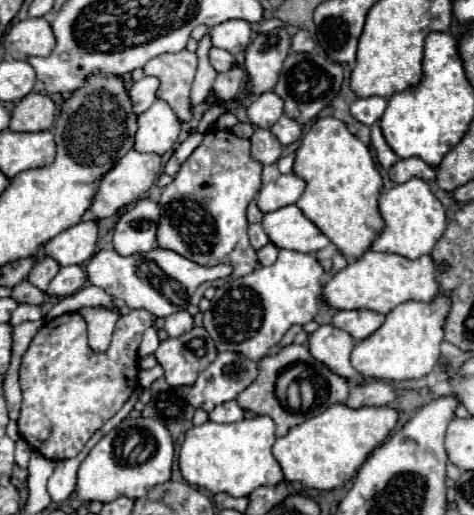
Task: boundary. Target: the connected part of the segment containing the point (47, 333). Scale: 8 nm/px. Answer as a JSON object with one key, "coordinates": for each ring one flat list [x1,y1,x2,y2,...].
{"coordinates":[[137,309,135,313,125,313,115,323,109,349,105,353,95,353,87,343,87,323,79,313,67,313,47,321,33,337,21,361,19,383,23,391,23,401,21,401,21,413,17,419,21,439,25,439,33,451,37,451,47,459,59,461,59,459,75,457,85,447,89,437,97,429,101,429,103,423,109,421,131,397,131,393,137,389,137,371,139,371,137,349,145,329,149,329,151,325,153,325,153,317,145,309]]}

